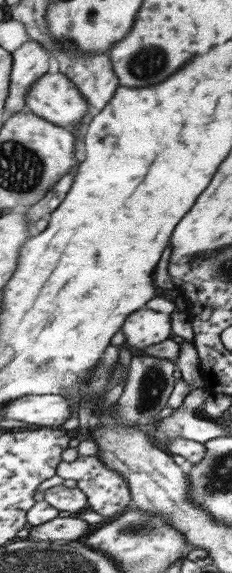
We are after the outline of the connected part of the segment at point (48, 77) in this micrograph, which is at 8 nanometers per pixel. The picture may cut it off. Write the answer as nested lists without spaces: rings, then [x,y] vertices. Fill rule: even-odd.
[[[45,72],[25,93],[27,111],[57,127],[79,125],[88,106],[80,91],[61,72]]]

